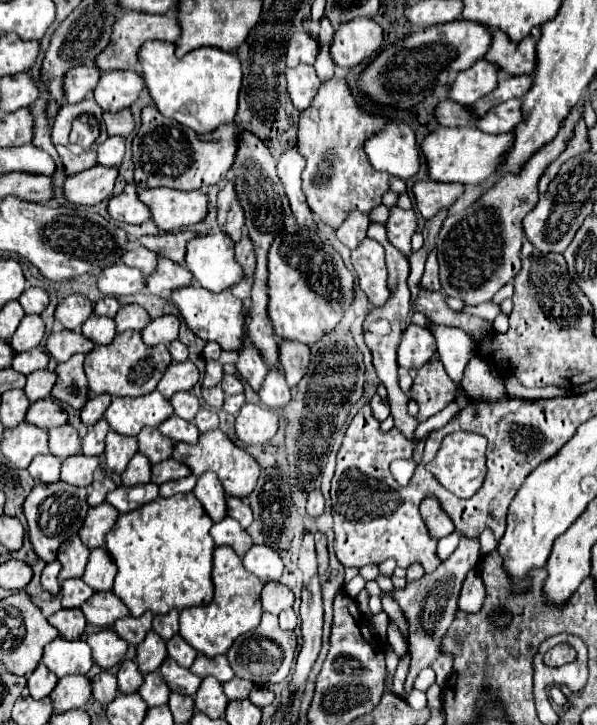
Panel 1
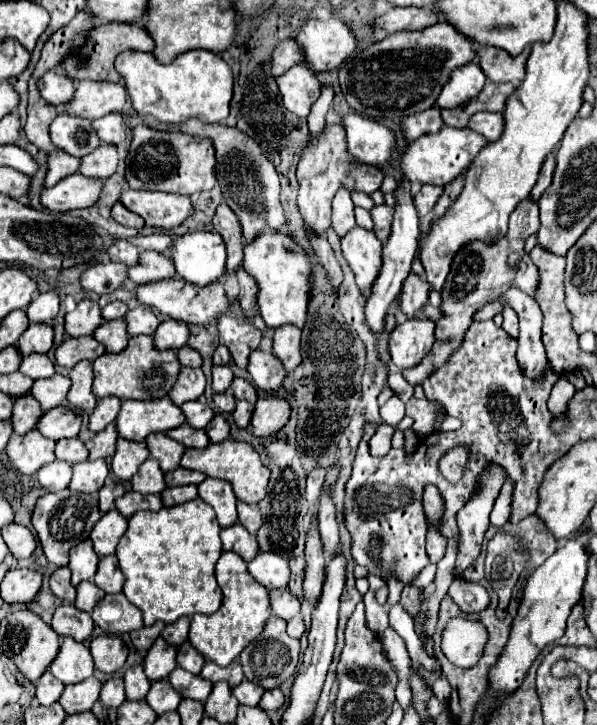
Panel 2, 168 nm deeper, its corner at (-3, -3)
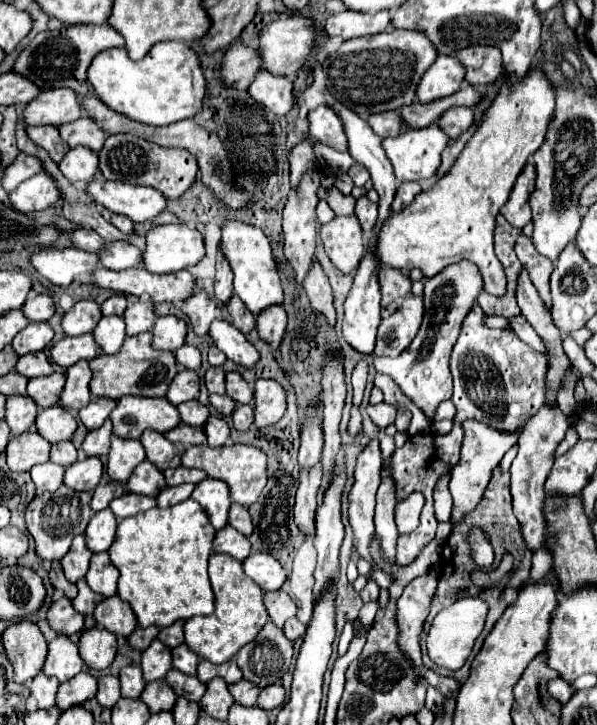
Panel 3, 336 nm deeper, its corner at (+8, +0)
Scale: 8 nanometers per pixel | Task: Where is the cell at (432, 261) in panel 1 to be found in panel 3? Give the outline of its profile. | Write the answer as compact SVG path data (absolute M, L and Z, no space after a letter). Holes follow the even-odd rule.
M535 69L533 73L529 73L525 79L517 81L517 83L513 83L513 79L509 83L505 83L501 89L501 95L493 101L493 105L485 113L477 133L469 139L469 143L465 145L465 149L461 151L461 155L457 157L457 161L453 163L449 173L445 173L427 191L421 191L415 197L415 201L405 207L405 211L393 213L385 221L385 225L377 233L377 241L375 241L377 261L381 261L381 265L389 265L389 267L395 267L401 271L411 271L411 269L419 267L425 277L433 277L447 265L467 259L467 261L473 261L479 267L479 271L483 273L485 291L489 291L495 297L505 295L505 285L507 285L505 273L503 273L503 267L499 265L499 259L493 253L495 217L497 217L499 209L505 205L505 201L509 199L513 183L515 183L517 175L521 173L523 165L541 147L545 133L547 133L547 125L553 115L553 109L555 109L555 89L539 69Z

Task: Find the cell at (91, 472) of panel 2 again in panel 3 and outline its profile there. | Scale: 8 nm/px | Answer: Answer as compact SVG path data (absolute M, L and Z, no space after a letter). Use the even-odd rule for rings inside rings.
M87 457L65 469L65 485L75 491L93 491L103 475L103 463L97 457Z

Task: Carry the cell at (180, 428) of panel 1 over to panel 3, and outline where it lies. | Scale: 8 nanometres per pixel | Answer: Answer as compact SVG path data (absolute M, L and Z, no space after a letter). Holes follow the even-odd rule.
M185 423L179 425L179 427L175 427L175 429L171 429L171 431L167 431L165 437L167 437L169 441L173 441L173 443L183 443L183 445L187 445L187 447L191 447L191 445L203 445L203 443L205 443L205 433L203 433L203 429L189 427L189 425L185 425Z

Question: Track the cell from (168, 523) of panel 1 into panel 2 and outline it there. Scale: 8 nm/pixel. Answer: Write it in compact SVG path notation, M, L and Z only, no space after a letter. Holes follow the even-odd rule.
M200 498L172 508L164 506L158 512L142 510L128 518L128 528L118 542L116 558L126 578L122 592L136 608L140 608L144 626L152 626L156 620L162 620L164 624L172 624L180 616L192 616L198 612L212 614L220 608L222 590L214 578L214 566L222 554L222 544L218 536L220 530L222 528L216 520L214 510Z

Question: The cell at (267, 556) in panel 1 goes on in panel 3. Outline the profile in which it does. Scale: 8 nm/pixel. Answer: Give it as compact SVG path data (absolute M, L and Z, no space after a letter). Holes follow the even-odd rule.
M251 553L243 561L243 569L263 591L277 591L287 579L285 569L267 553Z

